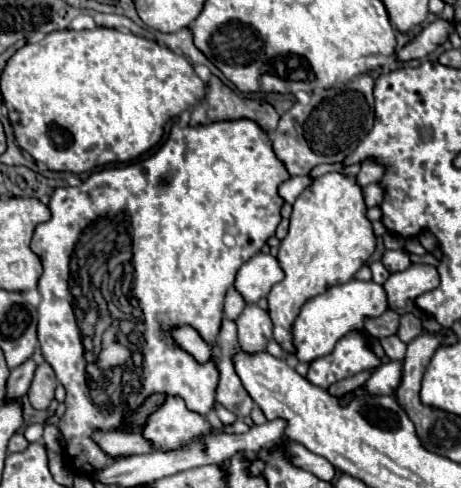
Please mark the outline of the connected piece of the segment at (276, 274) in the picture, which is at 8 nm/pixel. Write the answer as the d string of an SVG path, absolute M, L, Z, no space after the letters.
M255 254L247 260L241 270L237 272L235 288L243 294L247 302L257 302L259 298L267 296L269 290L283 278L283 270L275 256L271 254Z

